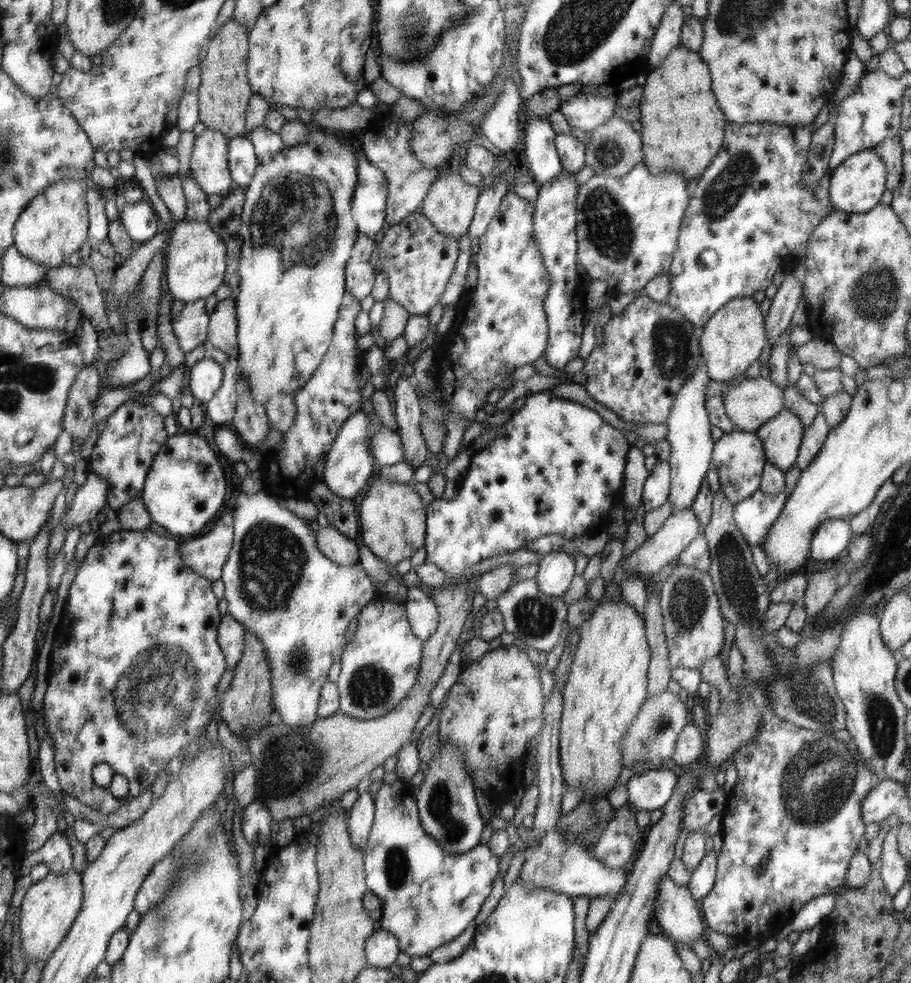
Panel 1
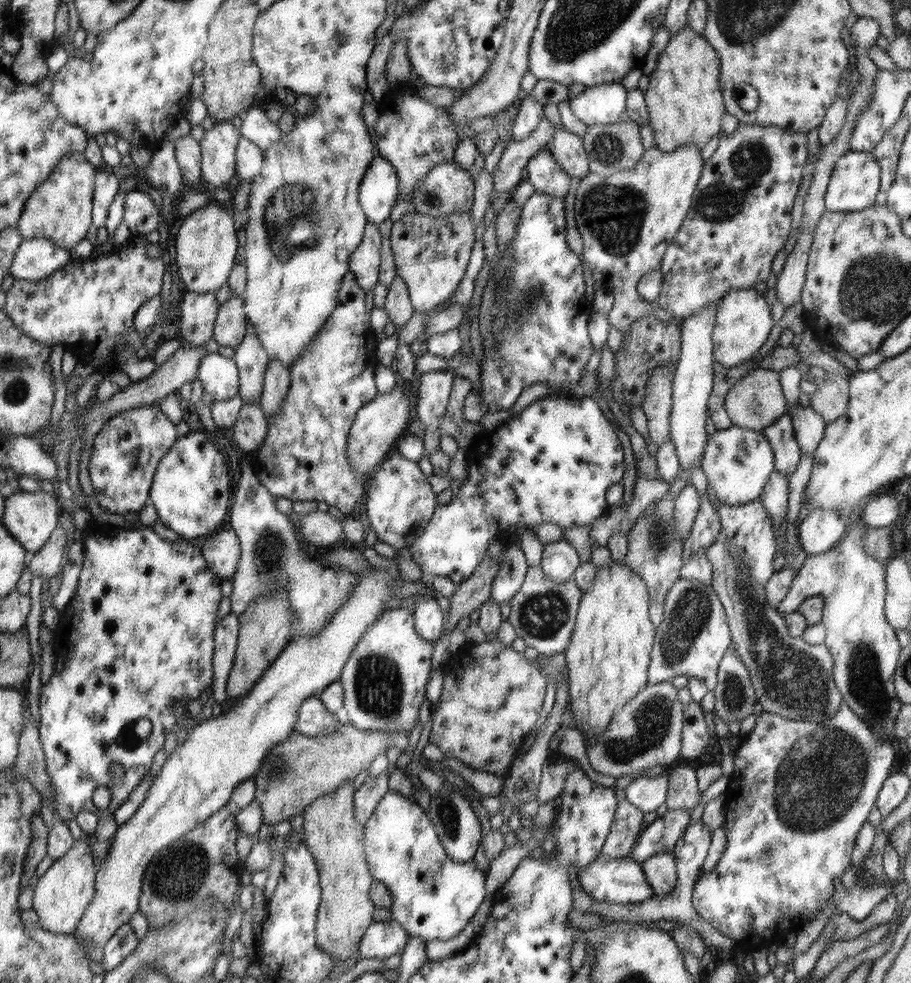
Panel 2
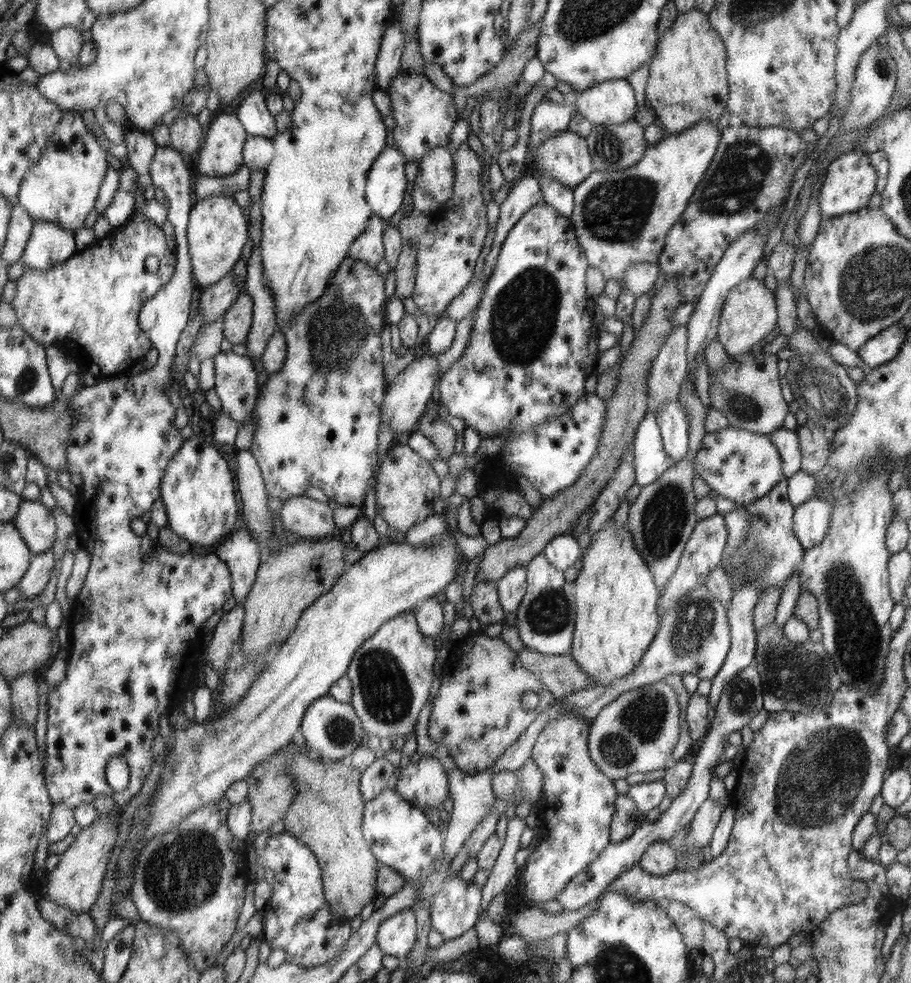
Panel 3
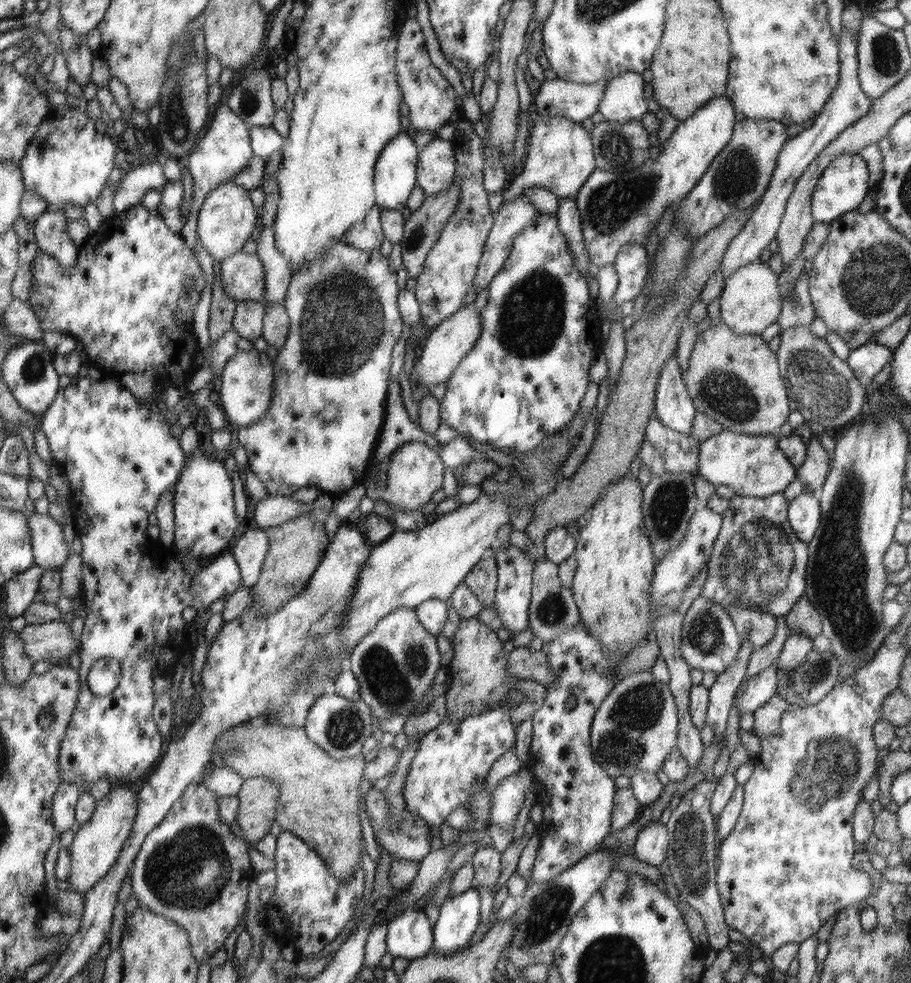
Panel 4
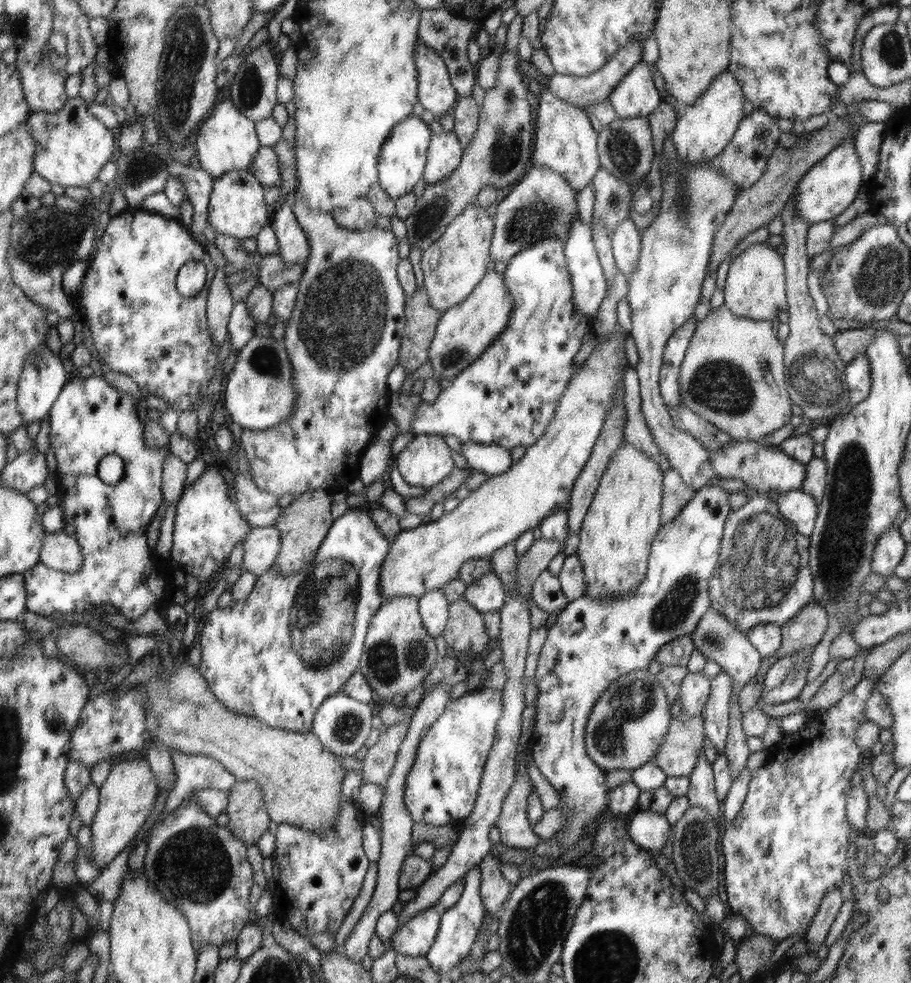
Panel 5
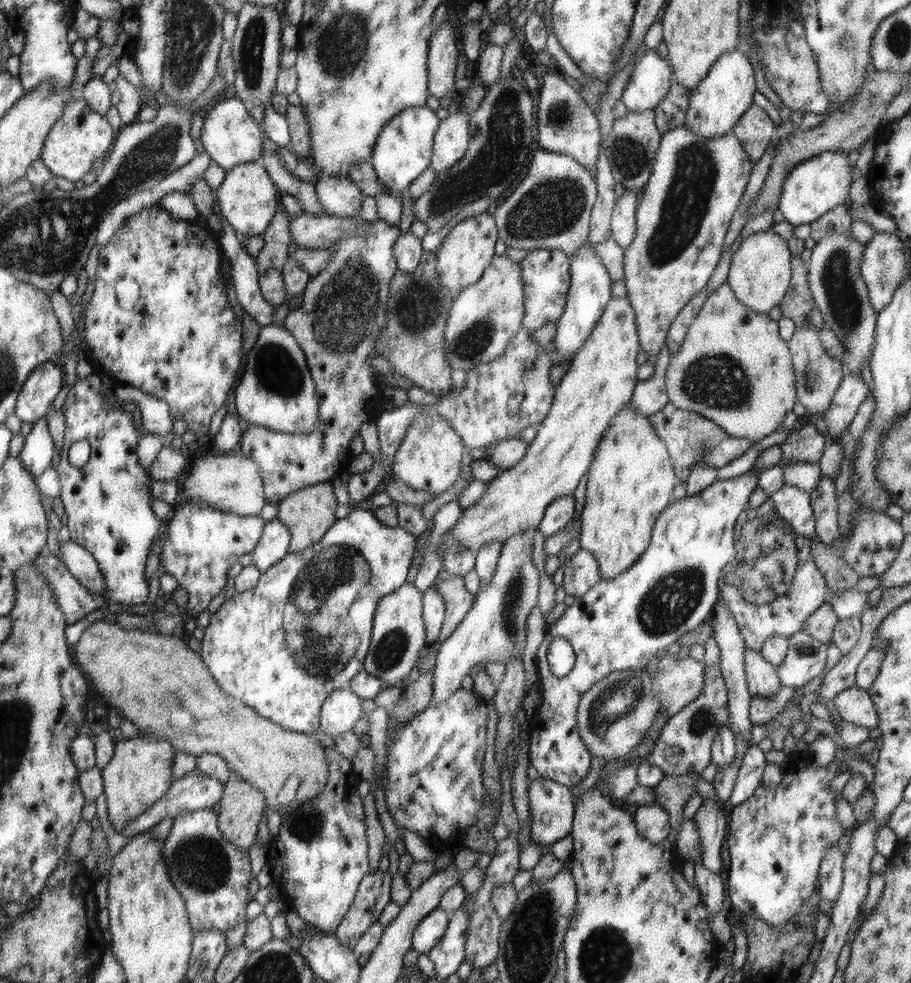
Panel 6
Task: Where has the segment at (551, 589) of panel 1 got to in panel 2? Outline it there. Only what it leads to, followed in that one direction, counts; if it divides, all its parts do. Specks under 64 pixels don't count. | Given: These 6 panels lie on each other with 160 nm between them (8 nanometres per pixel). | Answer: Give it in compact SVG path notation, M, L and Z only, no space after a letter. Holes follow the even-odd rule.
M566 540L544 545L540 565L552 582L572 579L579 563L578 551Z

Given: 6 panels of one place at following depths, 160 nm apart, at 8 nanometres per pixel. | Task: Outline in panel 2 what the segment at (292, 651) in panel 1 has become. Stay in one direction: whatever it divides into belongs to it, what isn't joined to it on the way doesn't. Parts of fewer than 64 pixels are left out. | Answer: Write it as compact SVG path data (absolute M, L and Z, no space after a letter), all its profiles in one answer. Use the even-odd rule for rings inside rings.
M250 456L246 460L244 457L242 459L242 472L230 511L230 527L241 538L241 558L231 580L231 612L243 614L258 597L270 595L272 591L286 587L293 610L290 639L297 638L299 634L317 634L348 601L354 585L359 582L360 574L339 571L330 565L323 565L314 556L308 556L306 548L302 548L300 544L302 540L298 540L296 526L286 514L276 510L273 494L266 490L254 473L251 461ZM314 696L302 701L297 712L295 730L304 736L320 738L326 734L338 733L341 724L336 715L322 704L320 697Z

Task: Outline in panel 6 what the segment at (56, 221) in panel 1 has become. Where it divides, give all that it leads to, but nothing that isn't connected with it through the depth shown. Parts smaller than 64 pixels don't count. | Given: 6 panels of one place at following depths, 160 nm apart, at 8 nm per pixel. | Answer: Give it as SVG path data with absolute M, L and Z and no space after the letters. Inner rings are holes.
M70 99L65 105L66 108L64 108L62 116L54 124L45 140L40 159L53 176L66 178L66 180L74 183L84 178L84 174L92 168L94 160L103 158L108 154L110 146L114 144L116 132L110 128L105 116L91 110L84 99Z

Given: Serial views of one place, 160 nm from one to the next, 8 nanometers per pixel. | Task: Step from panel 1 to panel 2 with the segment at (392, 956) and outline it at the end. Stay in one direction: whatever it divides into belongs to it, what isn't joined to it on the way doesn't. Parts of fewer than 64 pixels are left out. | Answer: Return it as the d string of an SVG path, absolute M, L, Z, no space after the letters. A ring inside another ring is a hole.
M374 921L368 928L364 939L358 948L358 959L353 964L362 959L379 959L384 961L396 954L401 954L408 943L408 933L404 931L398 921Z

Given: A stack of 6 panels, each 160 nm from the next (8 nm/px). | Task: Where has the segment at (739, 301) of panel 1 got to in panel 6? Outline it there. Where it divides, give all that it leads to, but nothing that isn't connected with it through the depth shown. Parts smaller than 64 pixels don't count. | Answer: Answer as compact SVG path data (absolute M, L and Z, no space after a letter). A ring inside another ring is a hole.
M772 228L743 239L732 257L727 283L742 304L754 312L768 314L785 300L788 288L792 286L792 254L786 246L786 240L774 233Z

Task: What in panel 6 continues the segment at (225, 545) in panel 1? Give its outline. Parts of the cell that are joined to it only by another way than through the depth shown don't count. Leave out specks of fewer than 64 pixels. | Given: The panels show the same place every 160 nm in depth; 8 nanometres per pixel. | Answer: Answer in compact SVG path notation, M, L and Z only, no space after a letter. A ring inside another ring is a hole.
M273 519L266 522L266 536L262 536L262 544L258 544L258 548L250 553L251 564L261 569L262 573L268 571L290 553L289 544L292 540L293 534L281 521Z

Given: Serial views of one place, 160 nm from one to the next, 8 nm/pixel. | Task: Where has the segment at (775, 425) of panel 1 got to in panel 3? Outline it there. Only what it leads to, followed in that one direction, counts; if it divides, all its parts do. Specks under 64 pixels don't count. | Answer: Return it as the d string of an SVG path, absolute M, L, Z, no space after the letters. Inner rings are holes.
M783 426L777 431L771 432L769 437L782 458L782 473L784 473L784 477L790 479L790 476L801 471L802 466L801 445L797 432Z

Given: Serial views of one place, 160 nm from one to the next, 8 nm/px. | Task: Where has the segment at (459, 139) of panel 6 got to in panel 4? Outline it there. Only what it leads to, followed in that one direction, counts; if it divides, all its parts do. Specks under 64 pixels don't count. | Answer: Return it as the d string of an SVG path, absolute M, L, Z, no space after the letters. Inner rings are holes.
M440 136L430 141L418 156L417 179L425 198L441 194L454 183L454 145Z

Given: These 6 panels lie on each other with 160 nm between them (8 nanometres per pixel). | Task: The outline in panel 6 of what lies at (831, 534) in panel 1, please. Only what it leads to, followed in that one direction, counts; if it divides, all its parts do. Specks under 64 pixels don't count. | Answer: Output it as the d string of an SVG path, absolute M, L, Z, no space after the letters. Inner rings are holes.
M784 485L770 498L776 504L777 511L786 522L790 522L799 536L814 538L816 535L816 517L812 498L796 486Z

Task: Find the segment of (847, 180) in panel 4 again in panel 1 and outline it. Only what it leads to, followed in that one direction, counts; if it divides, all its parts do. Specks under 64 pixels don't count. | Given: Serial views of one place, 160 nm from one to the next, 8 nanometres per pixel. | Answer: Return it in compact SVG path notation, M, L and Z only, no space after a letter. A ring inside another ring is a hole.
M873 149L849 156L844 162L841 162L840 166L837 166L828 175L830 178L829 197L836 210L858 214L872 211L880 202L882 194L886 192L886 169L885 160Z

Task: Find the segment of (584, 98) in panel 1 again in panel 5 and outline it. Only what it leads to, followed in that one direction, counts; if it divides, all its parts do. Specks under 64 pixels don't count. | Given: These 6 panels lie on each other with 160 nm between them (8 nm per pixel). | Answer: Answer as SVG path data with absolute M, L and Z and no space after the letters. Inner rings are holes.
M640 61L632 70L622 78L616 88L610 93L608 103L616 111L617 119L636 119L652 115L662 102L662 96L652 81L653 71L649 65Z

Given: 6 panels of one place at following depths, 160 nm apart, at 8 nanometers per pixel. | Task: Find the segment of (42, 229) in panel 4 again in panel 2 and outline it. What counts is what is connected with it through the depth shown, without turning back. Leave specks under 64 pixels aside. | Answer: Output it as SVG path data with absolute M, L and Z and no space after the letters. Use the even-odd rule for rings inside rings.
M26 238L18 247L18 252L14 256L14 261L10 265L9 274L15 280L40 280L48 278L53 272L62 268L71 260L70 251L56 246L47 238Z

